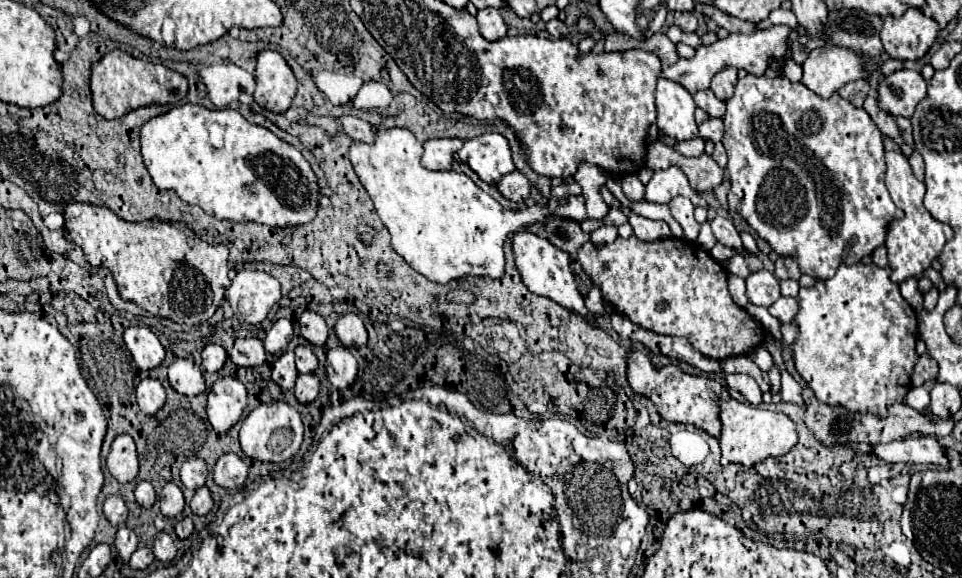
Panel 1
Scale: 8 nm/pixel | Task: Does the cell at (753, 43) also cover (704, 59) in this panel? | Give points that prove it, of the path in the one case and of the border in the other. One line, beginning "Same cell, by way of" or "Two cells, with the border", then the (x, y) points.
Same cell, by way of (729, 49)

